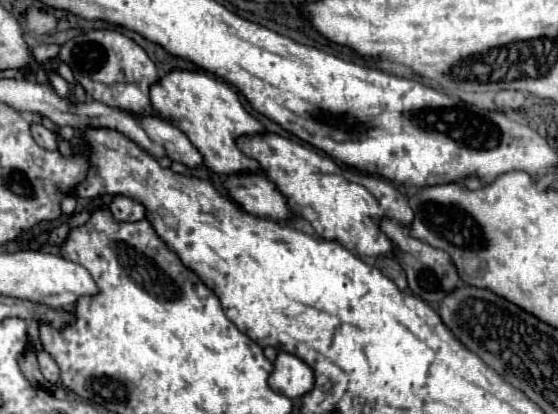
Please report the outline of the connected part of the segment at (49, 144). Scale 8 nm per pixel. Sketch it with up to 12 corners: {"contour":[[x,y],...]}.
{"contour":[[32,125],[34,141],[48,151],[58,151],[58,141],[44,125]]}

